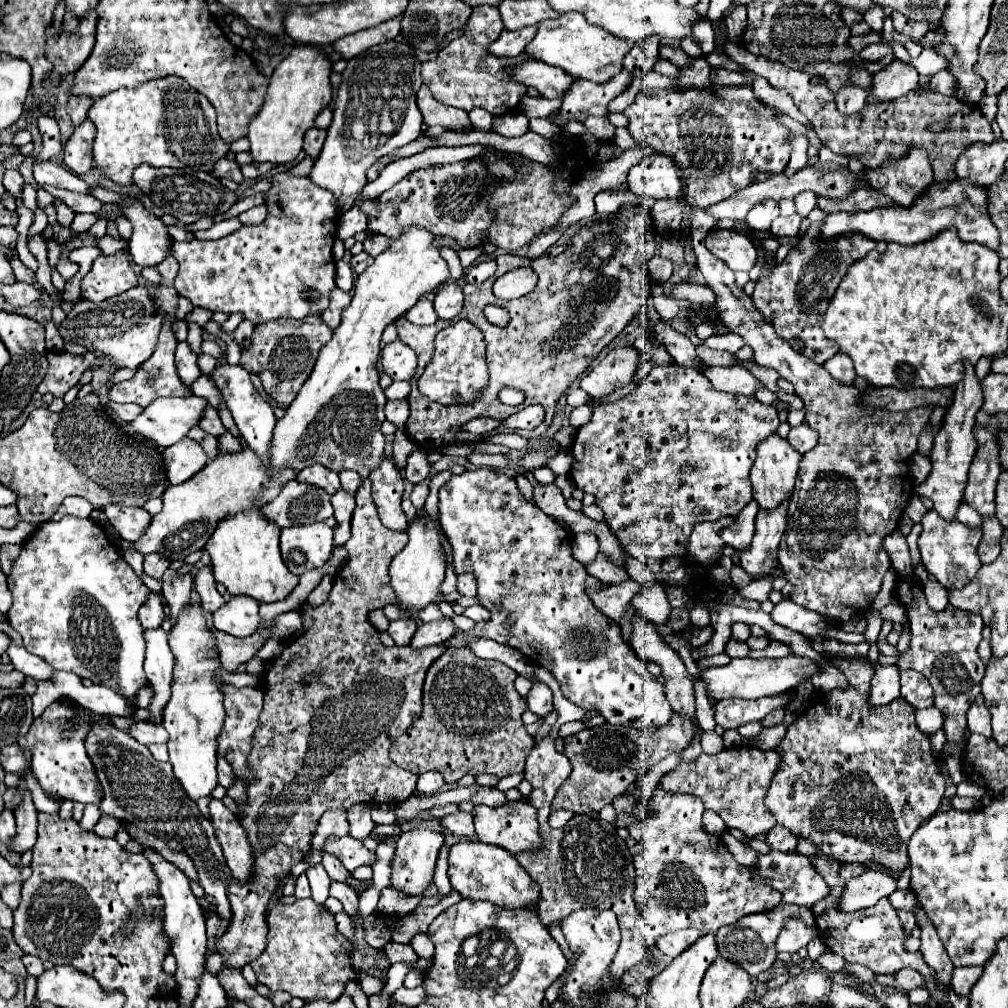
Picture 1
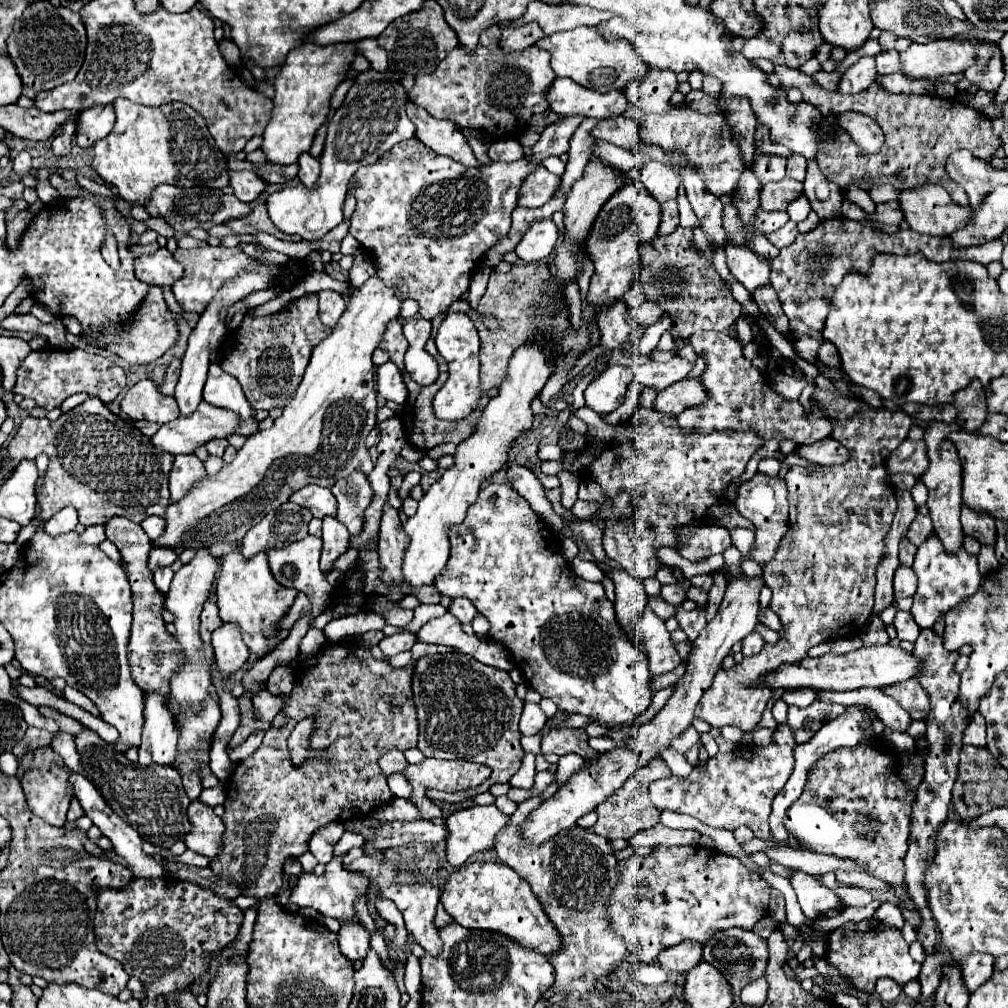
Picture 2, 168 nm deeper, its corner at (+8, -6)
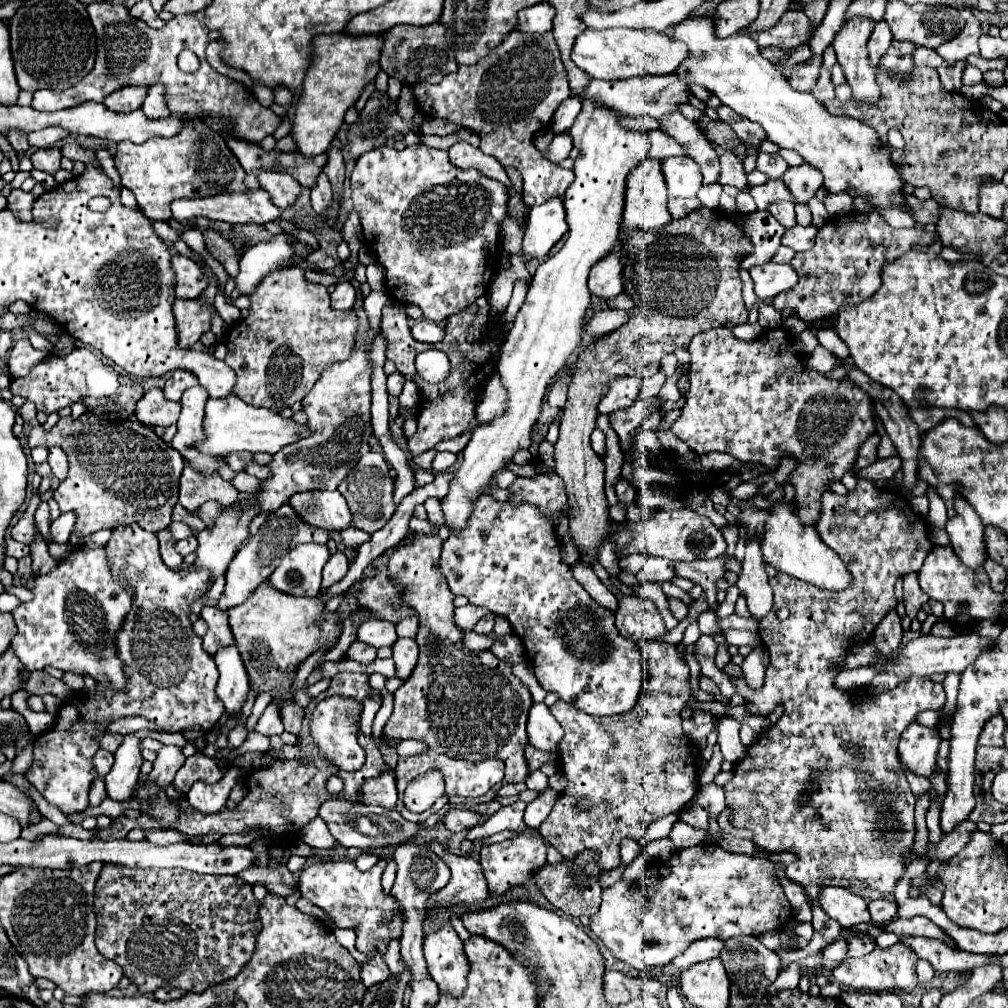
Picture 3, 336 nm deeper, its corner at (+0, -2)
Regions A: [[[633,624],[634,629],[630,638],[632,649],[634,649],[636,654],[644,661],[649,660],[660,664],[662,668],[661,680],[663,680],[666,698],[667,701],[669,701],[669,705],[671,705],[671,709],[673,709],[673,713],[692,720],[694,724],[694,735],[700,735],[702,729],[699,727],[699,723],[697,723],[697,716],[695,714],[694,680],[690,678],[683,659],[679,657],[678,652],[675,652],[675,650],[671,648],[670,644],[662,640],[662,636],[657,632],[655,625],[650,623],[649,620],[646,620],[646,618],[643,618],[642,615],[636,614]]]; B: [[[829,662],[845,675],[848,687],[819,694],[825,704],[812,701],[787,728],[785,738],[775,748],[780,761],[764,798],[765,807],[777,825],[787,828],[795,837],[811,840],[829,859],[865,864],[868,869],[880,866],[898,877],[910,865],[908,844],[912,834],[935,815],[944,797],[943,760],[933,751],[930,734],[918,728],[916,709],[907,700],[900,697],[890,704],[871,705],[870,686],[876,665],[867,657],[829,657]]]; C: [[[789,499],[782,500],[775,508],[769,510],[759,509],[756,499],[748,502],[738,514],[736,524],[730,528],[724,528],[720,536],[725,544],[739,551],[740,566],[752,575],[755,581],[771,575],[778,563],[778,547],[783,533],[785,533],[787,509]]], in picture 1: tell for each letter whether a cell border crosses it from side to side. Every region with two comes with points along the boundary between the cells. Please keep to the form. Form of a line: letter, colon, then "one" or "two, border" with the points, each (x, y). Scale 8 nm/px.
A: one
B: one
C: two, border (759, 509), (754, 515), (753, 534), (750, 543), (740, 553)

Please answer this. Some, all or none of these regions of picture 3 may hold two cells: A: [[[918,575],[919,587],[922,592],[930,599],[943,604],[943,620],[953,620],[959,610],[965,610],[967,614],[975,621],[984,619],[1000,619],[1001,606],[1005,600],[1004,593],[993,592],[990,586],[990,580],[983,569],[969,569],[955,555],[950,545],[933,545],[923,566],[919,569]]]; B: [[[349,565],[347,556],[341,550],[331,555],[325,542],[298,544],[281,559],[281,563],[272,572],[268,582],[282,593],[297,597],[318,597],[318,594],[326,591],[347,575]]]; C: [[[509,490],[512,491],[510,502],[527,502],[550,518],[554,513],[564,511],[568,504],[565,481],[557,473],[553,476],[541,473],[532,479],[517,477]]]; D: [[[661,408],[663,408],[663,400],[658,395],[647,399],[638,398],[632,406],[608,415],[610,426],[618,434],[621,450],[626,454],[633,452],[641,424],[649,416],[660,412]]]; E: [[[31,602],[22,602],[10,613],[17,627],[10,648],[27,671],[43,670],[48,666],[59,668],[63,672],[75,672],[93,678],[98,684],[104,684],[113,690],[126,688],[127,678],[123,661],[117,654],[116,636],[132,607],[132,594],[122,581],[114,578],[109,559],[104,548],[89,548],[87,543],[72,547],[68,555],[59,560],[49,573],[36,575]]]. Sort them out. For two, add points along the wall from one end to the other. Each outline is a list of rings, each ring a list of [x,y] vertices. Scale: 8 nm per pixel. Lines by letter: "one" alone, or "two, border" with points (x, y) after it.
A: one
B: two, border (332, 555), (322, 567), (322, 591)
C: one
D: one
E: one

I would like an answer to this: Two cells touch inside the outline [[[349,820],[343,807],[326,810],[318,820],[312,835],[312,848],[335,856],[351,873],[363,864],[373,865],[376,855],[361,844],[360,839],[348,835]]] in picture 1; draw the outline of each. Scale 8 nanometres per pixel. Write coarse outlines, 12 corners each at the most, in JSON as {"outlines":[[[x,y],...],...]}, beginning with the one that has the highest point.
{"outlines":[[[343,807],[326,810],[312,835],[312,848],[322,851],[326,837],[348,835]],[[350,835],[326,837],[322,852],[349,873],[373,865],[375,853]]]}

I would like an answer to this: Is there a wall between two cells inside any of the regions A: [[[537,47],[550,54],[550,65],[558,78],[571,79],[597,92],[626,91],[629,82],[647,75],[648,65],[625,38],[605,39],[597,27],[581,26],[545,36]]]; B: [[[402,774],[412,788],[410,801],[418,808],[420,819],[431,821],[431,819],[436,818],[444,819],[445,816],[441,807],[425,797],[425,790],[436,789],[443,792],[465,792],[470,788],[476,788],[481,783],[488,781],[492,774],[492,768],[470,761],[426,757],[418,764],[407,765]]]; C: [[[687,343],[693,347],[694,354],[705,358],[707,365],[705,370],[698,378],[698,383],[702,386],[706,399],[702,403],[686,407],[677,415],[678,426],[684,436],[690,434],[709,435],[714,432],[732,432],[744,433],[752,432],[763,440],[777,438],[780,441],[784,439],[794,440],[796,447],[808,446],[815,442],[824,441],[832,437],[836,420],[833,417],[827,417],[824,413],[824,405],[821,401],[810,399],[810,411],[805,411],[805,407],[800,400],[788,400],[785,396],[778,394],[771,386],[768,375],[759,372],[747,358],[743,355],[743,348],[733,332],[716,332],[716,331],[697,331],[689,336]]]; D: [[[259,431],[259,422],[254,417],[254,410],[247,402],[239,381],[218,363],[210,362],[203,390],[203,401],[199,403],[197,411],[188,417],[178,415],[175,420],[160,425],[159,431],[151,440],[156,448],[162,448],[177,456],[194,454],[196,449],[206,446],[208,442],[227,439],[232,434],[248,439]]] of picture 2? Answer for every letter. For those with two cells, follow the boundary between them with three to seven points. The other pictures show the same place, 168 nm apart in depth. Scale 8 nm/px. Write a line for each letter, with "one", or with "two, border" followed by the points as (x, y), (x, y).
A: one
B: one
C: one
D: two, border (203, 401), (211, 405), (231, 409), (244, 420), (254, 417)

